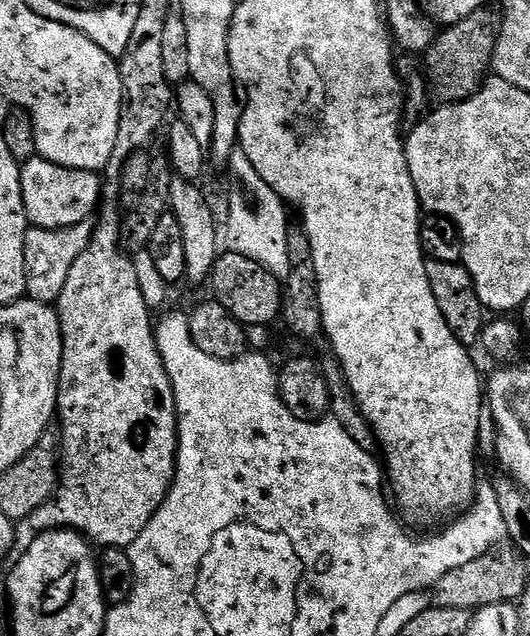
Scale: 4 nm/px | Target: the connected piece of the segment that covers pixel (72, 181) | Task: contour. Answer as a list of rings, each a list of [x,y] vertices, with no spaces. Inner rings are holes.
[[[35,155],[21,164],[23,206],[35,228],[66,228],[90,219],[103,200],[103,180],[96,172],[59,166]]]

